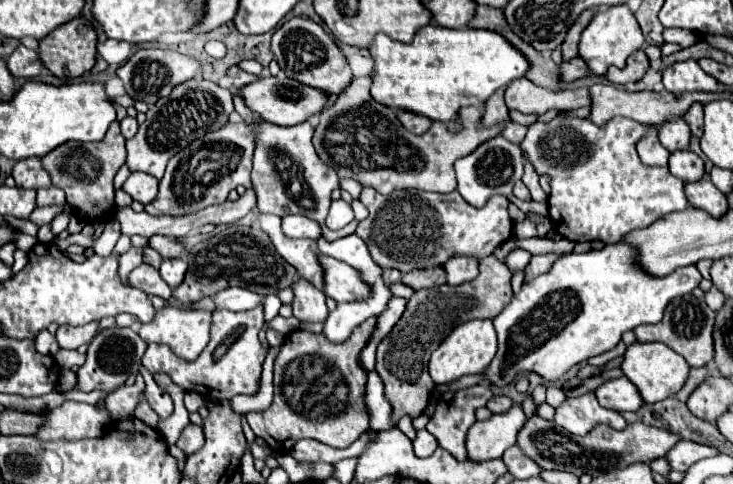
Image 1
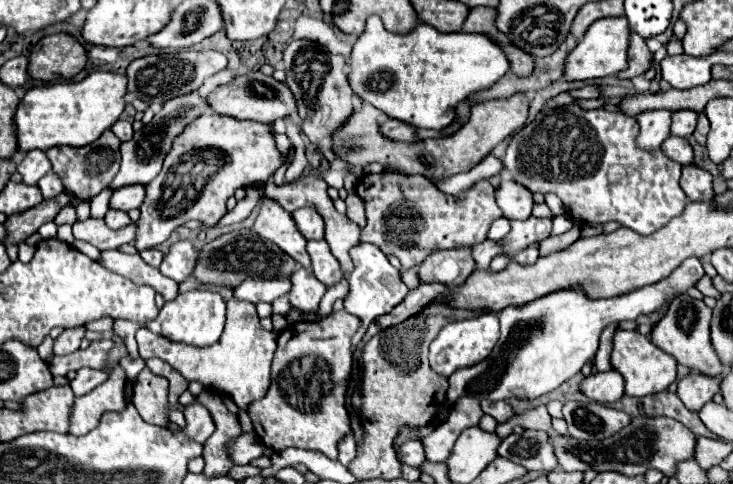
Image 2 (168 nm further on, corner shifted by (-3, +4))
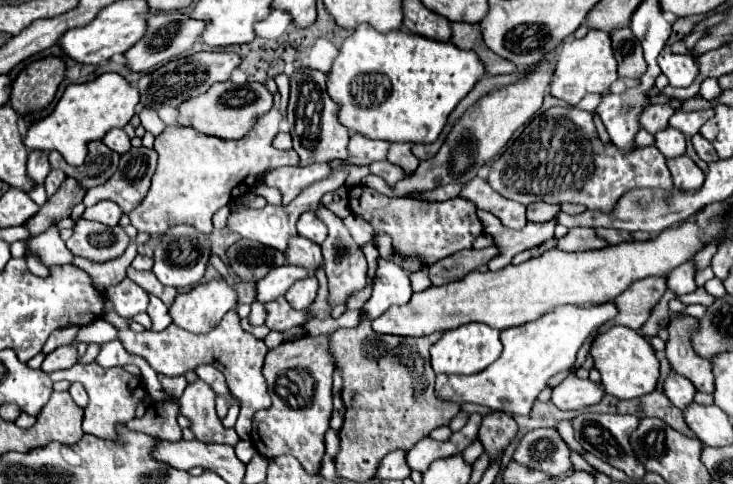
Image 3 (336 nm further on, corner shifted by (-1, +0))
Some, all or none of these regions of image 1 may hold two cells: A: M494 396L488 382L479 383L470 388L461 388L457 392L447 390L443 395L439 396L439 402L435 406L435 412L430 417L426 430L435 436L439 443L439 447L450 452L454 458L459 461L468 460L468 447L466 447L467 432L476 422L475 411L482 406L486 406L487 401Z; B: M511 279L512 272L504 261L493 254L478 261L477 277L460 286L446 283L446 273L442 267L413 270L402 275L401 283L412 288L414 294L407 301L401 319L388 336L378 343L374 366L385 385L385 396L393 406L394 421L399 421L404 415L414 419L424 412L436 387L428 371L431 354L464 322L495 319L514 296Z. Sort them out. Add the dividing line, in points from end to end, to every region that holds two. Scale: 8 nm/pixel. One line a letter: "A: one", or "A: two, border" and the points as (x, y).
A: one
B: two, border (446, 283), (430, 287), (414, 291)

